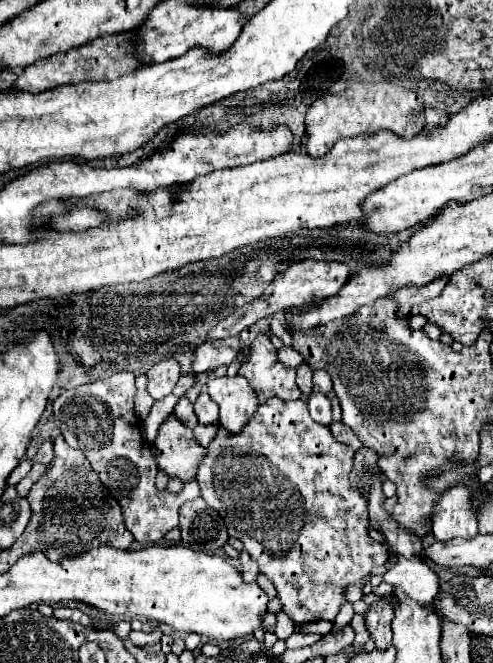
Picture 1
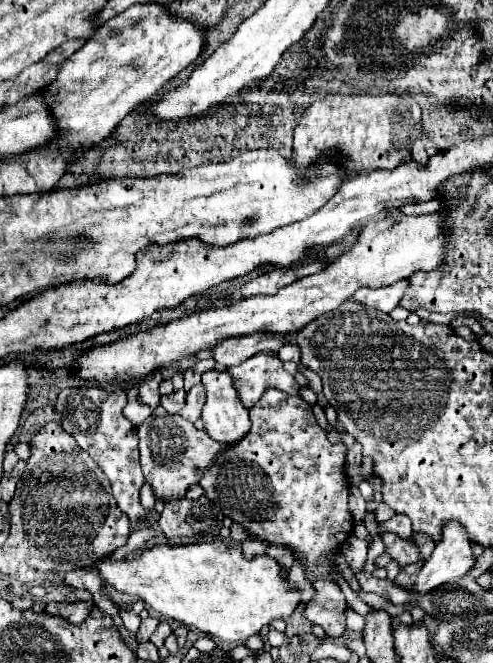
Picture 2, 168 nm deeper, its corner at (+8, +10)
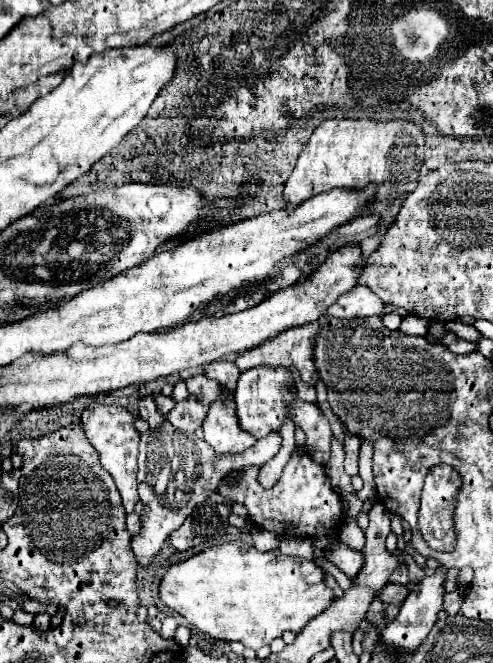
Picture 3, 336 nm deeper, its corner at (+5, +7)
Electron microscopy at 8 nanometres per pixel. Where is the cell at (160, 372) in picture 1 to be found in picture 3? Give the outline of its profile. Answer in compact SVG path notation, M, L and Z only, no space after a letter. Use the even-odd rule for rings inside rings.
M148 394L148 396L140 398L138 410L140 410L140 416L142 416L144 420L148 420L150 428L156 428L156 426L158 426L158 424L164 420L164 416L162 416L162 414L158 412L158 408L156 408L156 402L154 402L154 394Z

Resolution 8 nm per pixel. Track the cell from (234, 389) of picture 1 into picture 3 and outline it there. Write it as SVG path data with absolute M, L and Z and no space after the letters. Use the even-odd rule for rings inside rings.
M220 386L220 398L212 402L208 408L208 416L202 424L204 440L218 452L244 452L250 448L256 438L240 428L238 416L236 416L236 402L234 396Z

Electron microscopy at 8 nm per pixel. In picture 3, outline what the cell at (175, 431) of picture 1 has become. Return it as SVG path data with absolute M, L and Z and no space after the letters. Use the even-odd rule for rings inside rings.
M164 420L158 428L148 430L140 436L140 456L138 456L138 492L144 502L142 510L142 532L132 538L132 552L138 564L148 566L154 554L162 548L172 530L180 528L182 522L190 516L190 512L202 504L212 492L216 492L222 476L232 472L234 468L244 466L262 466L280 450L282 438L278 432L268 434L262 440L240 454L216 454L206 440L200 440L196 434L186 434L176 428L168 420Z

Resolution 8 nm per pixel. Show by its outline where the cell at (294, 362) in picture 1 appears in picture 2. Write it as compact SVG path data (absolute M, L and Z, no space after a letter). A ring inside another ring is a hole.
M255 333L253 337L231 337L225 339L221 345L213 347L213 359L217 363L223 363L227 367L239 365L247 361L249 357L271 351L277 353L285 343L291 343L293 337L273 337L273 333Z

